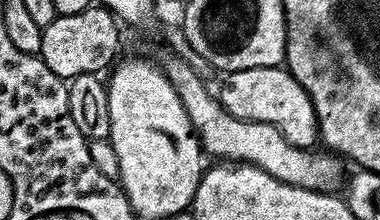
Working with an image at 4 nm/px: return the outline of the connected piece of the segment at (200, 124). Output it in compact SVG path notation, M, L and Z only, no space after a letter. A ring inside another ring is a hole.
M172 58L166 67L168 80L174 86L178 98L182 98L186 114L192 123L192 129L200 137L200 147L209 157L220 162L253 164L256 168L266 170L278 182L298 186L315 192L335 193L336 187L346 180L345 165L341 157L327 150L309 150L295 148L277 128L269 124L255 124L242 118L234 118L221 105L215 95L208 93L205 77L199 76L185 60Z

